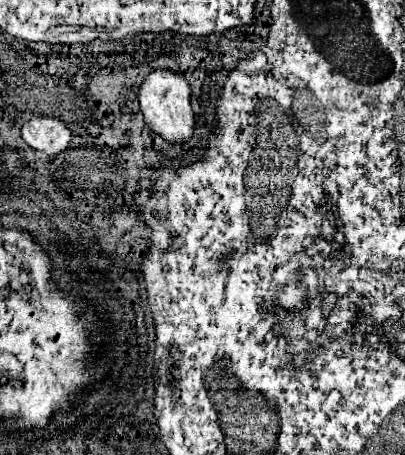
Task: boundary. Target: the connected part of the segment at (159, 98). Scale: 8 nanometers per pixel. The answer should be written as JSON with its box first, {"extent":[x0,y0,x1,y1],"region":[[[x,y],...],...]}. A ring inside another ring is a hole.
{"extent":[140,73,194,143],"region":[[[150,73],[140,87],[140,111],[152,133],[170,143],[184,143],[194,135],[194,113],[190,107],[190,87],[176,73]]]}

